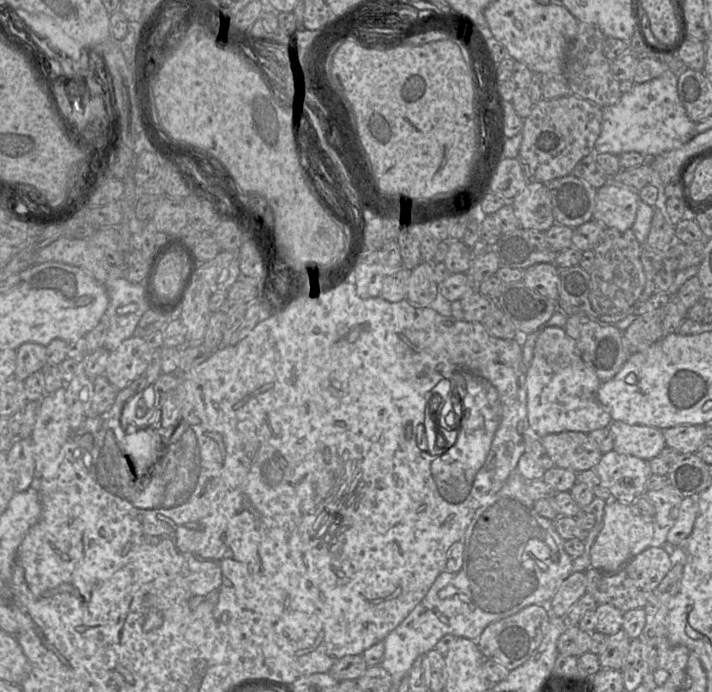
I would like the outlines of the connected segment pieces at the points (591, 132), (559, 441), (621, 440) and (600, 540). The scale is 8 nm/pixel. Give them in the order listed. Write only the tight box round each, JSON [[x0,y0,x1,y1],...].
[[517,94,602,183],[539,431,603,473],[608,421,666,460],[590,500,661,573]]

